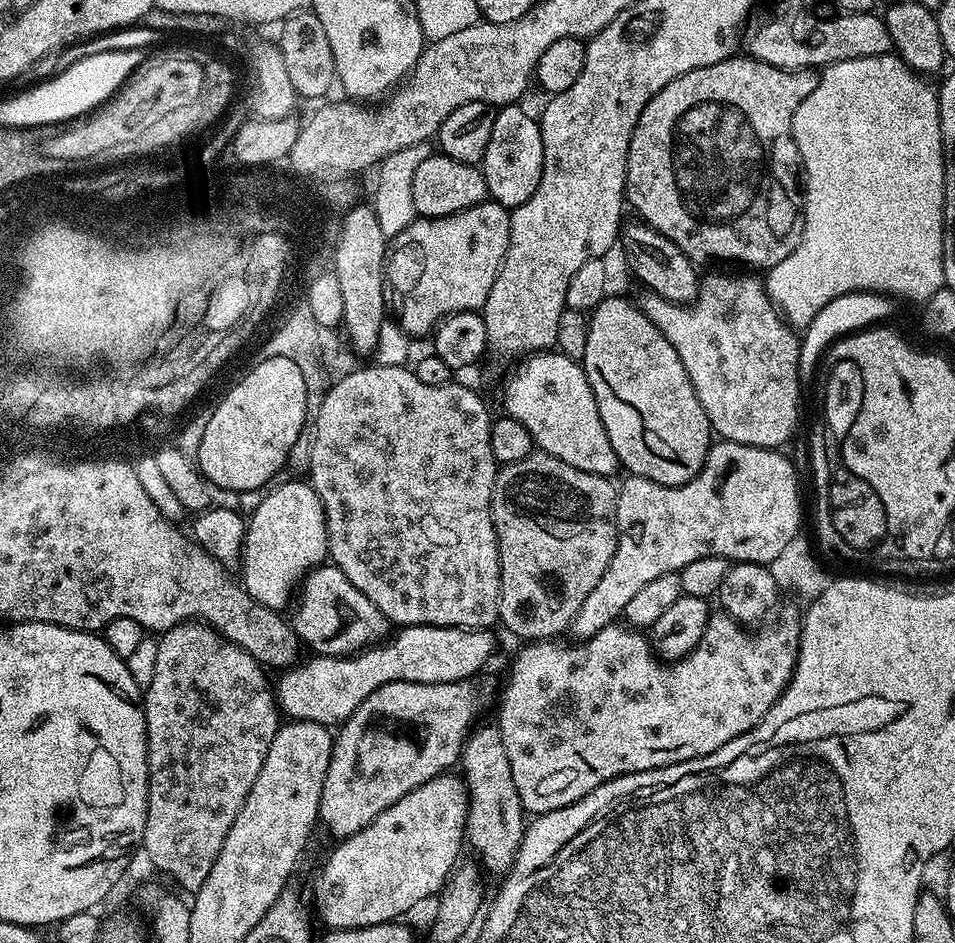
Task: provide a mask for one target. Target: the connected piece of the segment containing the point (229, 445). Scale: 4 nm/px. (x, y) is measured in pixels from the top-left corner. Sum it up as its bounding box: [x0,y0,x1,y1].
[198,356,306,494]

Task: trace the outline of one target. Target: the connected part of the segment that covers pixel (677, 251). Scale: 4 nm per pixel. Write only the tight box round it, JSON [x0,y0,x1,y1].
[622,222,701,306]

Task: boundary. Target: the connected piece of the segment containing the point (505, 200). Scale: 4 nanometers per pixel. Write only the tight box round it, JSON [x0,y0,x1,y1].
[482,103,542,208]

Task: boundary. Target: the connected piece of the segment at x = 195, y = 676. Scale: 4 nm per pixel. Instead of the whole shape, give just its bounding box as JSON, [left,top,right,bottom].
[142,622,282,894]

